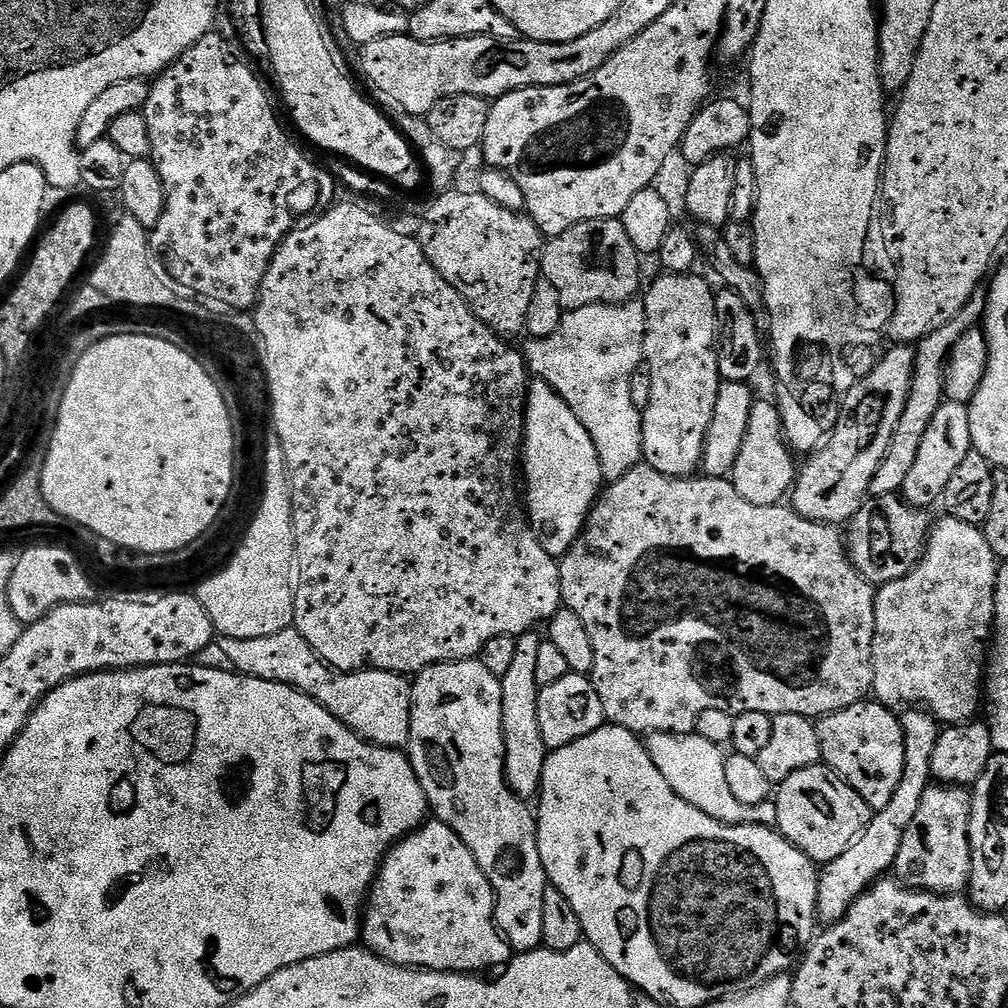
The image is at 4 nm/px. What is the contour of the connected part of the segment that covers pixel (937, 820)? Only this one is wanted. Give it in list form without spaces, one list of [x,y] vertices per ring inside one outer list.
[[[929,783],[922,803],[902,834],[902,846],[894,865],[895,879],[918,892],[960,894],[967,889],[972,855],[970,854],[970,810],[972,793],[967,787]]]

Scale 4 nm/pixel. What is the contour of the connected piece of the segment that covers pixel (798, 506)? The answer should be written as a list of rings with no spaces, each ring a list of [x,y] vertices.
[[[901,344],[892,347],[857,386],[849,389],[841,401],[835,429],[797,473],[790,504],[807,520],[842,526],[867,503],[873,476],[889,452],[916,373],[915,349]]]

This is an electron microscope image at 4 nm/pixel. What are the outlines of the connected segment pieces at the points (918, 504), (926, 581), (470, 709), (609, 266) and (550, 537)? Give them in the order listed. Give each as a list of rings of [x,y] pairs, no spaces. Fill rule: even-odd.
[[[945,402],[941,404],[924,437],[922,446],[918,448],[918,458],[910,470],[902,489],[902,496],[913,508],[928,510],[932,503],[943,497],[946,486],[950,486],[950,478],[966,462],[966,458],[974,451],[972,447],[970,414],[967,404]]]
[[[945,515],[931,525],[928,547],[916,566],[902,578],[876,588],[872,692],[885,708],[915,706],[929,712],[941,725],[967,724],[982,708],[986,657],[994,636],[998,557],[990,550],[983,531]]]
[[[479,658],[471,660],[450,660],[447,664],[432,664],[429,668],[423,668],[421,672],[415,673],[414,683],[412,684],[412,713],[410,714],[410,734],[406,745],[406,755],[412,762],[412,769],[422,786],[422,790],[428,799],[429,809],[434,813],[435,819],[441,820],[474,854],[478,866],[482,866],[482,874],[490,882],[490,886],[496,895],[496,927],[500,930],[500,935],[507,940],[512,947],[513,953],[535,952],[544,943],[542,938],[542,894],[550,886],[548,875],[542,866],[542,858],[538,854],[538,834],[536,833],[536,817],[533,809],[525,801],[519,800],[512,793],[510,786],[504,777],[504,739],[502,738],[502,686],[500,677],[490,674],[486,666],[482,666]]]
[[[623,219],[615,220],[587,220],[560,236],[553,236],[545,243],[540,257],[540,270],[543,279],[558,290],[560,308],[571,310],[585,308],[591,304],[626,304],[633,299],[640,288],[640,260],[641,253],[637,252],[634,242],[630,242],[630,234],[626,234]]]
[[[539,378],[533,379],[528,394],[528,406],[524,409],[524,446],[522,449],[522,484],[526,489],[526,515],[532,530],[540,539],[546,554],[563,558],[584,529],[588,513],[598,499],[602,488],[598,450],[586,434],[586,426],[578,422],[578,414],[566,406],[566,402],[548,383]]]

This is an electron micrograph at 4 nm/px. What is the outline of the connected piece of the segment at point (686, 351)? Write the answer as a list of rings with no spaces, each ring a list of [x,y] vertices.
[[[660,274],[642,296],[646,330],[644,360],[652,376],[650,402],[642,409],[643,463],[673,478],[688,478],[701,467],[704,439],[714,418],[718,390],[722,383],[718,366],[718,329],[716,327],[716,292],[697,274]]]

